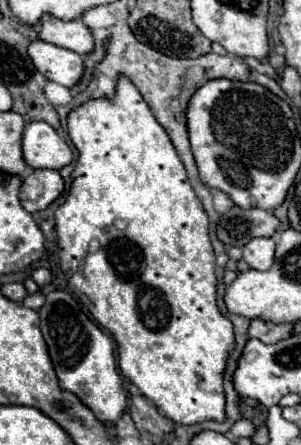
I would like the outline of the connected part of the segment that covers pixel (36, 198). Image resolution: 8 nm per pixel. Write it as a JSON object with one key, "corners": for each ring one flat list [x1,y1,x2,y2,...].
{"corners":[[33,170,25,176,21,186,23,208,31,214,45,210,65,190,65,182,59,170]]}

